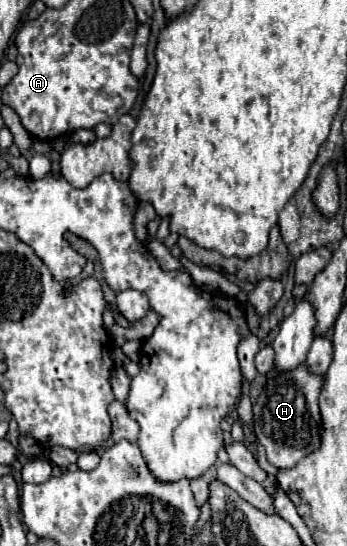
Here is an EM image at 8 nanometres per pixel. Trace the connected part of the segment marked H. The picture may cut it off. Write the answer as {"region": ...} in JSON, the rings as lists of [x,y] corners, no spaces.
{"region":[[[301,363],[297,369],[277,373],[263,385],[253,405],[255,435],[265,447],[269,463],[273,463],[277,469],[293,469],[297,461],[321,445],[321,385],[325,385],[325,375],[313,373],[305,363]]]}

